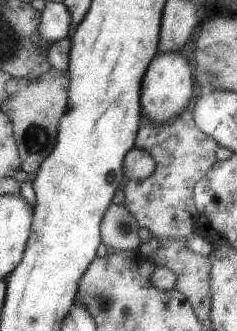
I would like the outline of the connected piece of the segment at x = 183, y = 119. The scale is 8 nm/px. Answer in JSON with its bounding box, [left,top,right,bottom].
[118,108,218,238]

